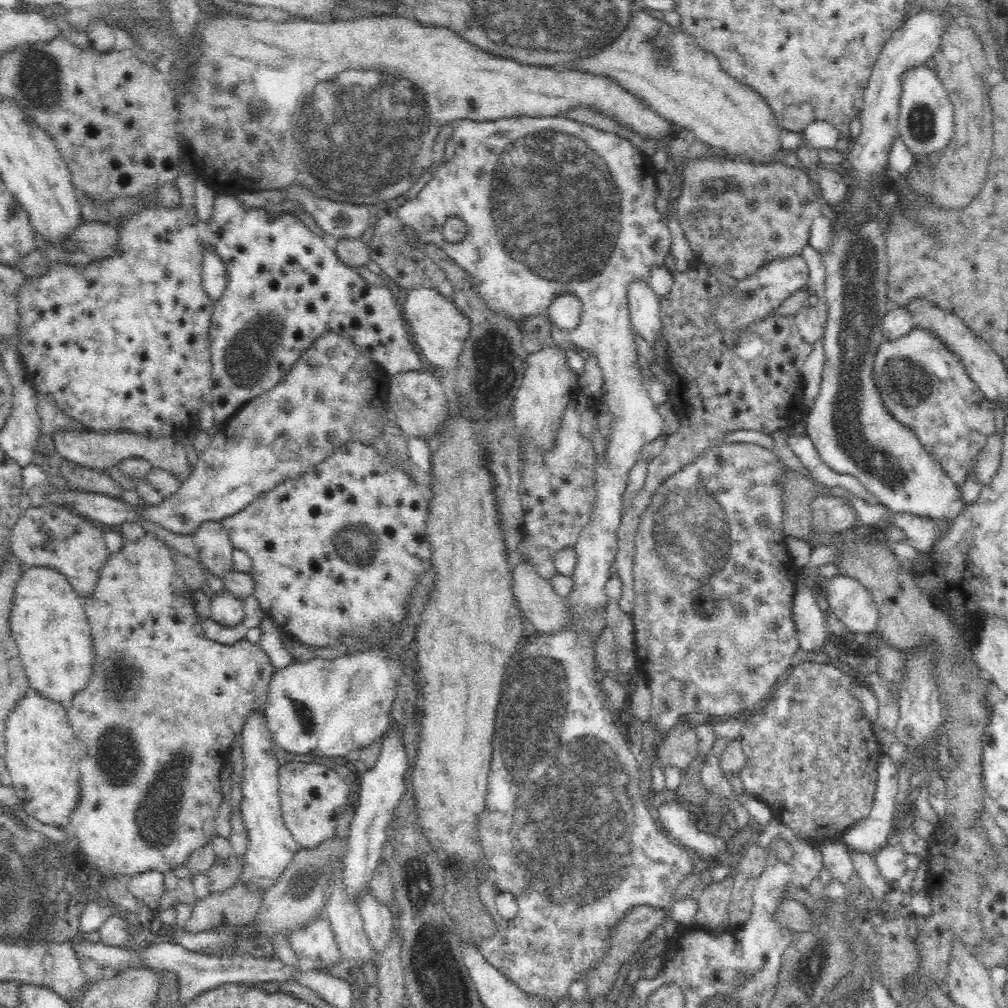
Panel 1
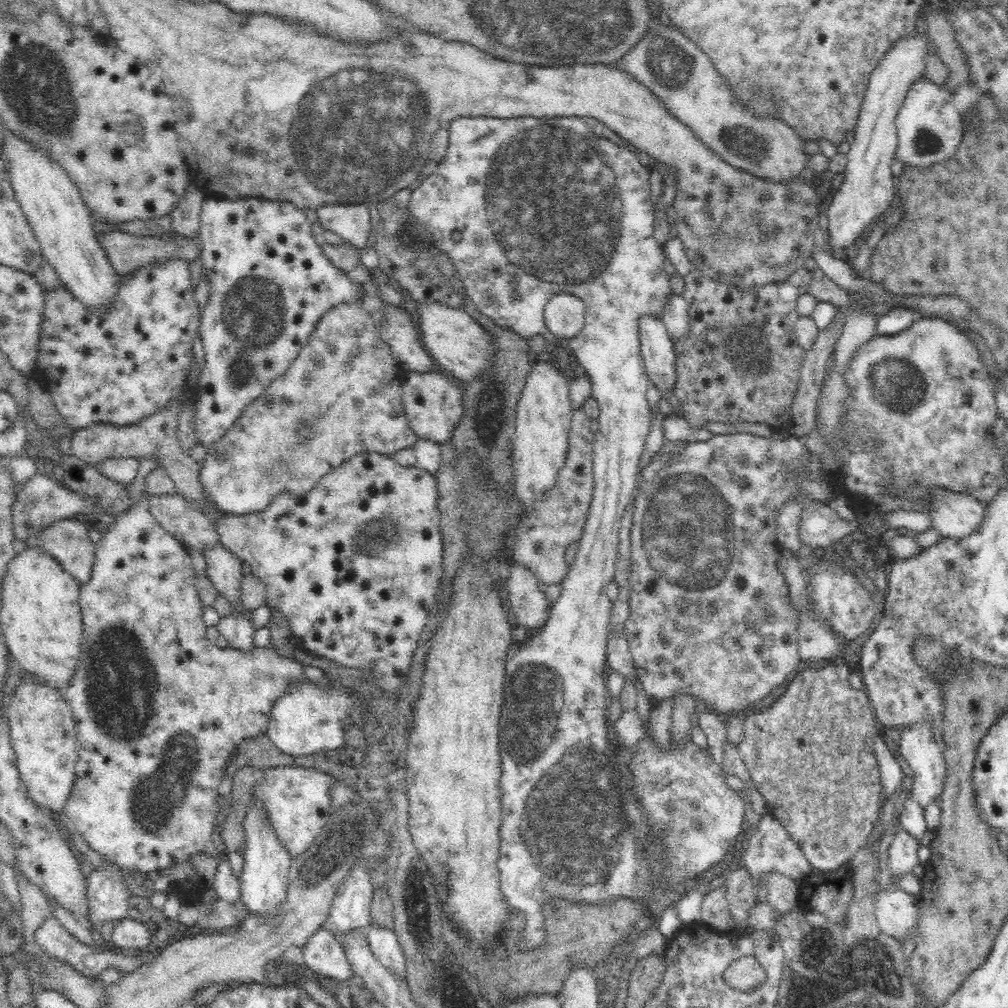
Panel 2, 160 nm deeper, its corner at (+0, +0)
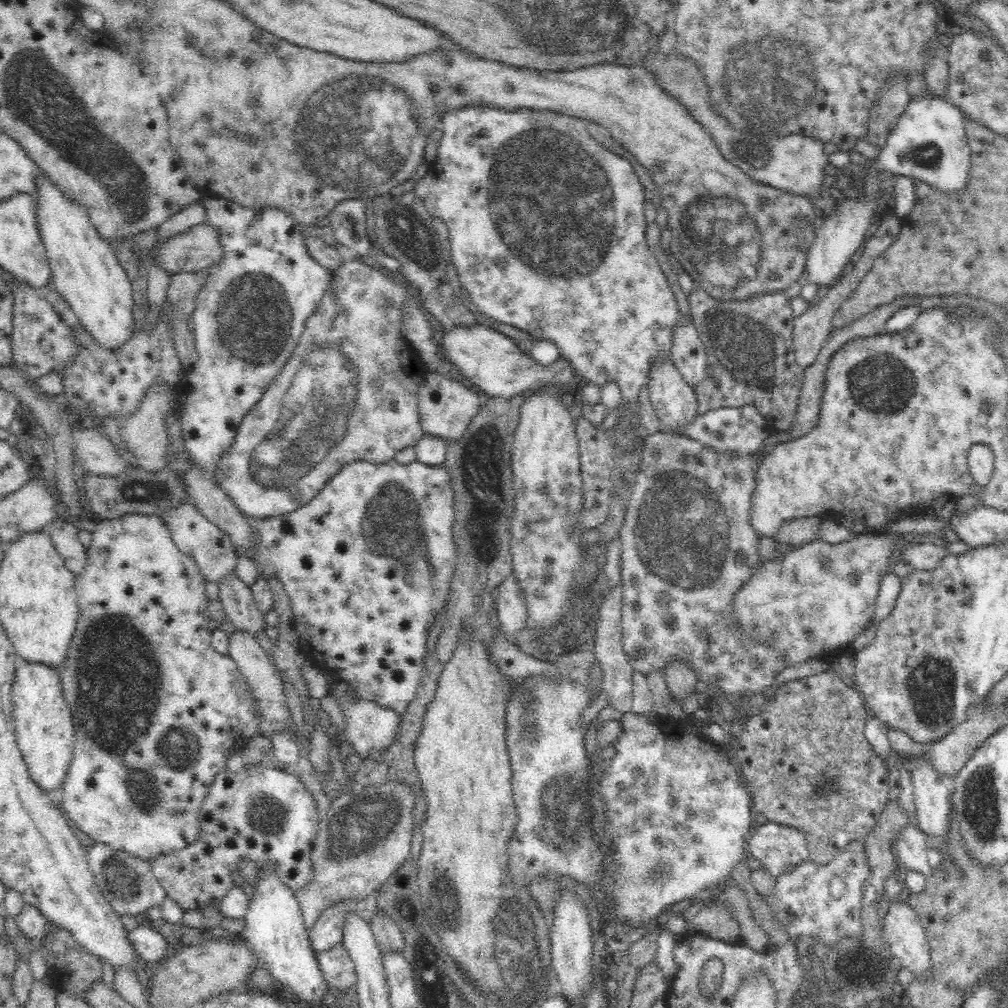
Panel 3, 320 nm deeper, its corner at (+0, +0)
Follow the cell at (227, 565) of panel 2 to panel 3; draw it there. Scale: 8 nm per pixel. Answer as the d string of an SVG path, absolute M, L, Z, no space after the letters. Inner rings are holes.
M234 568L222 574L216 582L226 617L235 628L245 628L253 633L266 629L262 613L250 594L250 587L236 575Z

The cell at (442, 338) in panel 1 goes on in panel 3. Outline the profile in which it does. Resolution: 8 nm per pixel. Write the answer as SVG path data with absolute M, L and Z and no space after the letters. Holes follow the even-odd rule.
M480 323L474 326L460 326L452 324L452 328L442 330L442 352L444 356L458 368L458 372L472 384L480 387L489 396L510 396L514 392L528 392L541 385L555 384L560 389L566 387L574 391L576 385L571 384L575 370L572 365L560 357L548 367L536 364L532 358L524 359L524 352L520 352L512 341L503 336L496 329Z

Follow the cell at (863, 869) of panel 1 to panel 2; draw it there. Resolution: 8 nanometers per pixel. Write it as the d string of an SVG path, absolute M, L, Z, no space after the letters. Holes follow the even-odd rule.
M900 886L878 888L873 898L878 926L889 935L904 942L913 926L918 922L918 897L908 894Z

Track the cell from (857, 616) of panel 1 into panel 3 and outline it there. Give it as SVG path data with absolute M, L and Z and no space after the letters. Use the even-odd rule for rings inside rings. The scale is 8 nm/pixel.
M867 531L843 543L831 544L818 539L786 553L781 561L764 563L764 567L753 579L738 591L738 619L744 621L748 627L754 625L757 636L773 636L772 643L788 649L792 665L809 658L822 658L824 656L817 656L822 650L850 647L860 630L875 616L875 609L878 608L876 597L879 595L878 576L891 572L891 565L887 563L888 556L898 538L901 539L901 536Z

